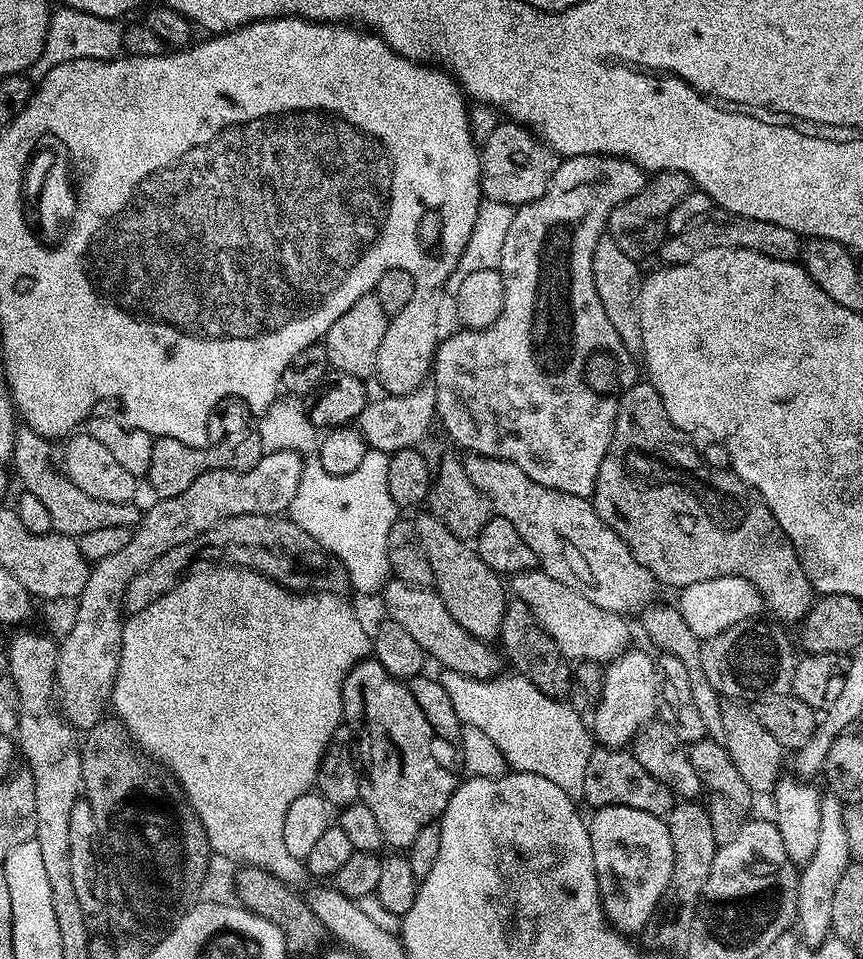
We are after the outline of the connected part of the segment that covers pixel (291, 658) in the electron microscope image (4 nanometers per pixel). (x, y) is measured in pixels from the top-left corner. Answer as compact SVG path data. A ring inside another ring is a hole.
M204 566L201 569L201 572L189 572L166 594L162 594L158 602L150 602L146 610L133 612L125 619L122 654L110 704L113 709L116 707L115 715L124 723L133 741L176 777L180 787L184 789L188 803L196 811L196 817L202 822L208 847L215 855L217 852L228 860L237 860L236 864L240 866L260 867L288 885L299 886L298 884L306 880L306 864L286 851L286 842L282 835L286 810L290 810L290 802L294 802L294 798L298 798L315 785L320 760L324 757L328 745L339 733L336 731L342 728L344 679L358 661L365 659L372 652L370 632L364 629L363 622L356 617L355 610L344 601L343 595L334 592L292 592L266 578L261 572L251 572L249 568Z

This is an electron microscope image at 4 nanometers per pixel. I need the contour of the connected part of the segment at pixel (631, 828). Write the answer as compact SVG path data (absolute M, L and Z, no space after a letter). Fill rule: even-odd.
M606 806L591 813L588 833L594 850L594 870L600 883L600 897L608 923L618 932L633 934L649 927L650 921L661 907L660 899L669 891L674 870L674 846L670 846L670 830L661 817L646 810L634 810L630 806Z

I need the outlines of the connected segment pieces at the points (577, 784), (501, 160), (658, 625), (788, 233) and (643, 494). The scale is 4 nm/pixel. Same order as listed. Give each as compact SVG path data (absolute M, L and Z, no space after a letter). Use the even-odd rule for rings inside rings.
M443 669L441 674L439 675L440 685L446 690L446 696L450 699L450 704L454 709L455 714L457 714L460 722L462 724L469 724L473 728L478 728L483 731L484 734L500 750L502 750L502 754L506 757L509 767L514 769L515 771L520 772L528 772L528 773L536 773L541 774L544 778L550 779L550 782L554 782L556 786L562 787L569 797L572 799L578 800L583 797L585 790L585 778L586 778L586 767L587 763L590 760L590 754L592 753L592 749L594 747L594 738L591 734L591 729L587 724L587 721L584 720L580 716L579 712L575 710L574 707L568 704L569 701L559 697L547 696L546 694L542 694L540 690L532 682L526 679L524 676L519 674L511 674L512 676L507 676L507 674L502 674L498 677L492 677L489 680L484 679L474 679L473 676L468 676L464 674L458 674L457 671L450 671L448 669Z
M497 123L494 134L490 134L480 148L480 190L483 199L513 206L534 202L546 194L560 162L561 157L523 124Z
M653 602L639 613L638 621L644 627L644 632L648 635L648 640L656 648L661 648L661 653L679 658L682 666L686 666L686 670L690 674L690 690L694 693L694 702L698 706L704 731L709 737L723 737L722 730L722 697L718 690L714 690L714 685L706 678L706 669L702 666L702 650L700 649L701 641L694 634L694 630L690 630L690 626L686 626L686 618L682 618L679 607L668 604L660 604L661 602Z
M714 206L706 214L692 219L683 230L665 235L658 256L664 259L661 261L665 265L685 264L711 248L754 250L775 260L795 261L802 252L802 238L794 230L786 230L786 226L774 226L774 222L758 222L758 218L742 218L738 214L730 214L726 208Z
M650 382L643 383L632 384L629 388L627 385L619 393L620 405L612 441L606 458L602 458L598 482L590 497L598 518L626 542L634 558L638 558L661 585L683 586L719 576L746 578L760 591L767 611L772 611L771 615L777 621L803 621L812 608L814 589L810 578L806 578L806 570L802 570L802 562L798 562L790 538L786 538L782 526L778 526L770 506L766 506L755 490L741 482L735 472L711 472L704 465L699 450L688 441L691 440L689 433L670 422L670 414L666 414L658 390L654 390Z

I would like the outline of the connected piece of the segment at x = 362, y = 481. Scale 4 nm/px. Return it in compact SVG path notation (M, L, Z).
M369 450L362 466L345 476L322 470L319 462L305 463L290 509L290 519L346 566L351 591L364 596L379 593L390 579L388 543L398 509L386 486L388 457L387 452Z

